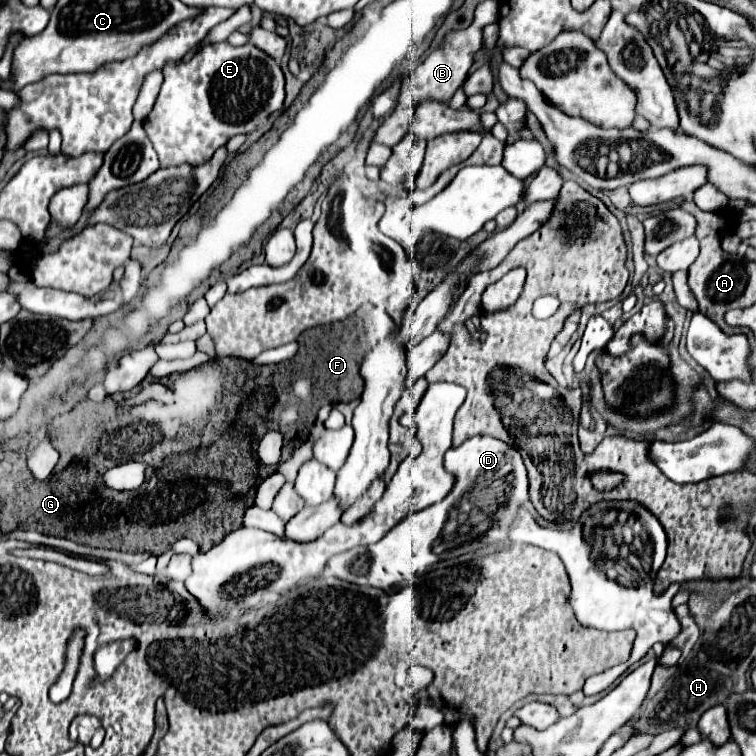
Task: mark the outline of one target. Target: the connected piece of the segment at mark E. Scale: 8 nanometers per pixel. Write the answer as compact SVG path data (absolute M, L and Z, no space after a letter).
M227 41L207 45L185 63L167 63L163 75L165 81L161 85L153 111L143 121L143 129L159 155L161 167L183 163L201 165L209 161L209 157L213 157L213 153L223 147L233 135L251 133L273 111L281 109L285 101L285 77L279 63L249 43L241 47L233 47Z

